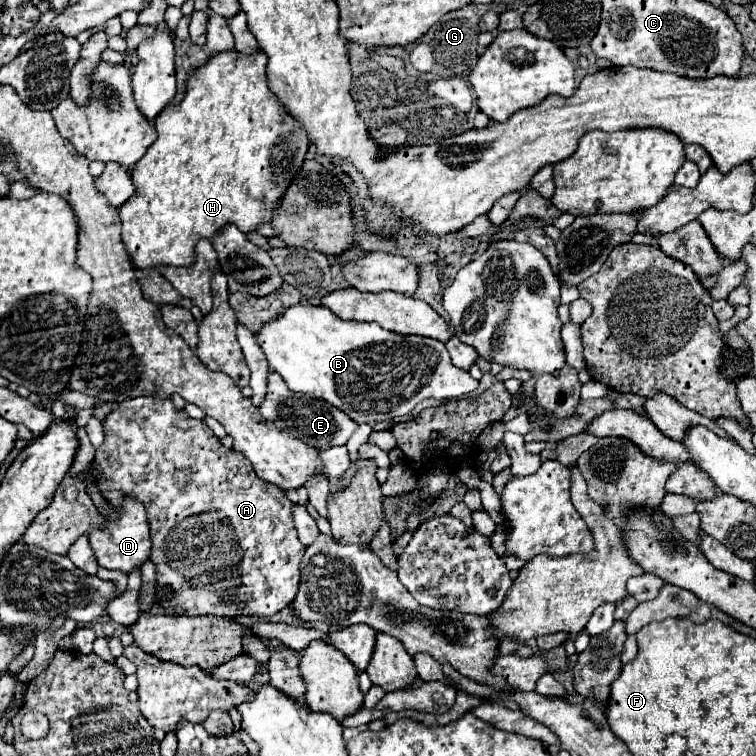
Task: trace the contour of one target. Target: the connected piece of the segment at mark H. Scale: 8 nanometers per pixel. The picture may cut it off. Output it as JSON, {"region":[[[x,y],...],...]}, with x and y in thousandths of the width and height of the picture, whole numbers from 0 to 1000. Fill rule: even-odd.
{"region":[[[312,67],[280,73],[280,83],[270,94],[249,102],[243,134],[238,139],[222,139],[204,157],[209,184],[175,221],[180,255],[156,276],[161,321],[177,353],[251,353],[259,345],[257,327],[265,316],[280,316],[304,295],[328,311],[360,292],[360,279],[405,210],[410,184],[392,157],[376,157],[378,144],[368,139],[368,128],[352,110],[352,83],[354,78],[347,67],[325,78],[317,78]]]}

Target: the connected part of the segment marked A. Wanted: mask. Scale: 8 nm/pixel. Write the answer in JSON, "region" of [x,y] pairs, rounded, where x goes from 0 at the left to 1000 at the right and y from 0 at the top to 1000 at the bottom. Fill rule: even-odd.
{"region":[[[180,525],[180,528],[169,528],[161,530],[153,541],[148,541],[140,554],[138,554],[138,570],[140,570],[140,581],[138,586],[127,594],[127,628],[130,631],[130,644],[135,649],[135,657],[153,673],[164,665],[167,657],[180,657],[196,681],[196,692],[198,692],[198,713],[201,713],[201,745],[206,750],[206,771],[209,779],[225,779],[225,787],[217,792],[209,792],[212,800],[217,803],[220,813],[286,813],[286,816],[299,816],[299,819],[310,819],[315,813],[336,813],[336,816],[357,816],[362,811],[368,811],[370,806],[381,803],[394,782],[397,774],[397,742],[402,737],[402,724],[397,724],[397,713],[392,708],[392,697],[389,697],[389,687],[386,687],[386,673],[389,665],[378,657],[378,652],[370,644],[360,644],[357,639],[349,639],[339,623],[333,620],[333,612],[328,607],[323,607],[323,602],[317,602],[310,594],[299,594],[294,591],[291,581],[278,570],[278,565],[270,557],[259,557],[254,552],[249,552],[243,544],[235,544],[228,530],[222,525]],[[302,726],[339,726],[339,745],[333,745],[336,750],[331,750],[331,745],[323,745],[317,750],[317,766],[307,774],[302,774]],[[283,753],[288,755],[286,769],[294,769],[294,774],[288,774],[288,784],[283,784]]]}

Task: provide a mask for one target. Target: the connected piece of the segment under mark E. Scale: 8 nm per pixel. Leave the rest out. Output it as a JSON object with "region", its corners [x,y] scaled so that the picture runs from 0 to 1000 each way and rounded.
{"region":[[[365,493],[354,496],[354,520],[344,538],[344,549],[354,557],[362,557],[368,565],[376,565],[381,573],[397,578],[402,586],[423,597],[437,594],[442,589],[458,589],[463,575],[474,567],[474,562],[450,541],[429,533],[426,528],[405,528],[402,522],[384,517],[376,501],[370,501],[370,496]]]}

